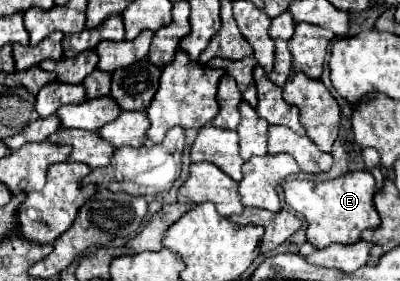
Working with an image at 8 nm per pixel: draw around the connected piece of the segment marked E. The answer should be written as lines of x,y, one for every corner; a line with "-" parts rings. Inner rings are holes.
350,171
338,179
330,179
322,183
300,181
300,179
290,179
284,183
286,203
306,219
308,223
306,237
318,249
324,249
330,243
342,243
342,245
356,243
362,231
378,227
380,217
378,211
374,209
374,201
372,201
374,193
376,187
370,171

